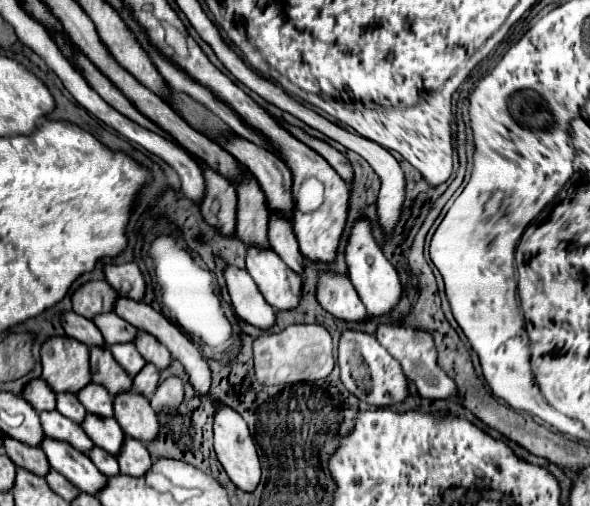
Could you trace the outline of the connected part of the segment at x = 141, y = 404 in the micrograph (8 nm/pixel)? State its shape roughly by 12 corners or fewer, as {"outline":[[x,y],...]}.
{"outline":[[142,394],[114,398],[114,418],[128,438],[156,440],[158,416]]}

